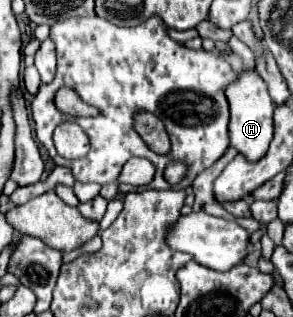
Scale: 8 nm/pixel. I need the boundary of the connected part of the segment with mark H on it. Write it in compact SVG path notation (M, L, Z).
M239 70L237 80L227 86L225 96L231 108L231 122L229 122L231 146L237 152L245 154L245 158L251 162L263 158L273 140L273 110L275 110L265 80L259 76L257 70Z

